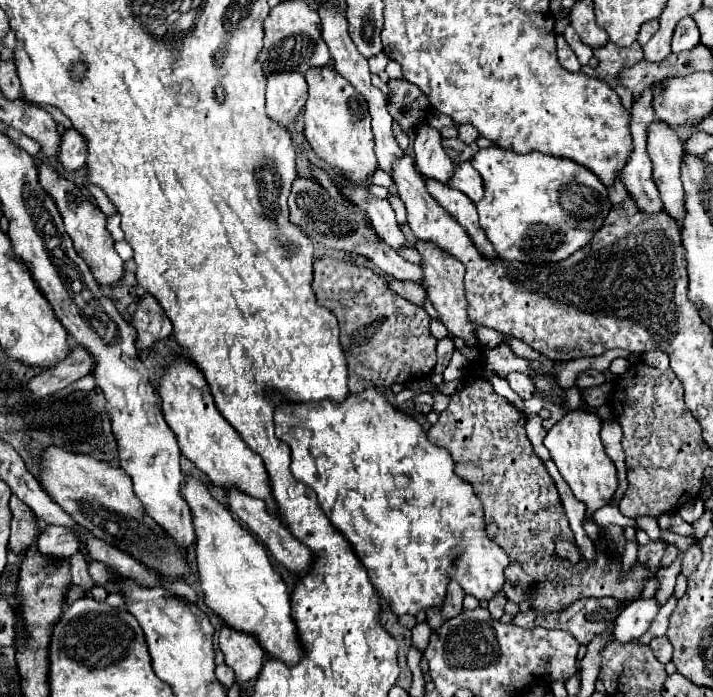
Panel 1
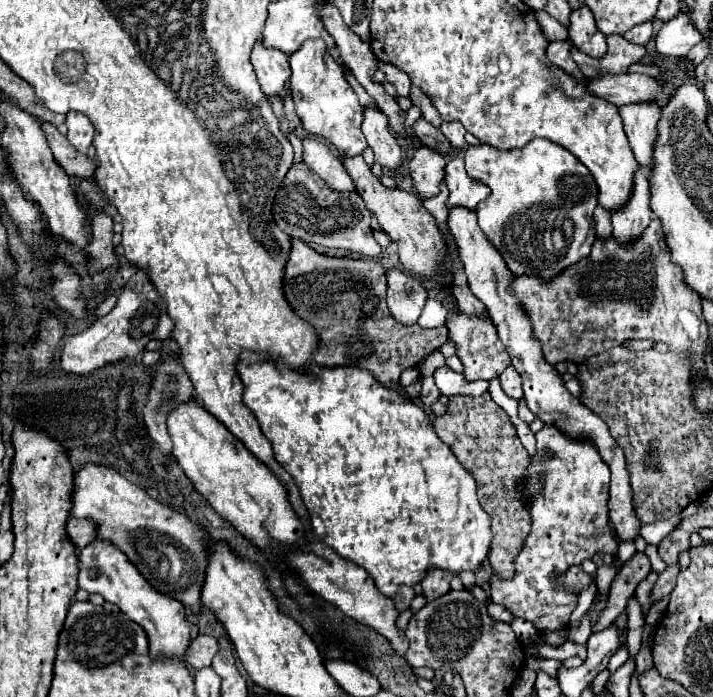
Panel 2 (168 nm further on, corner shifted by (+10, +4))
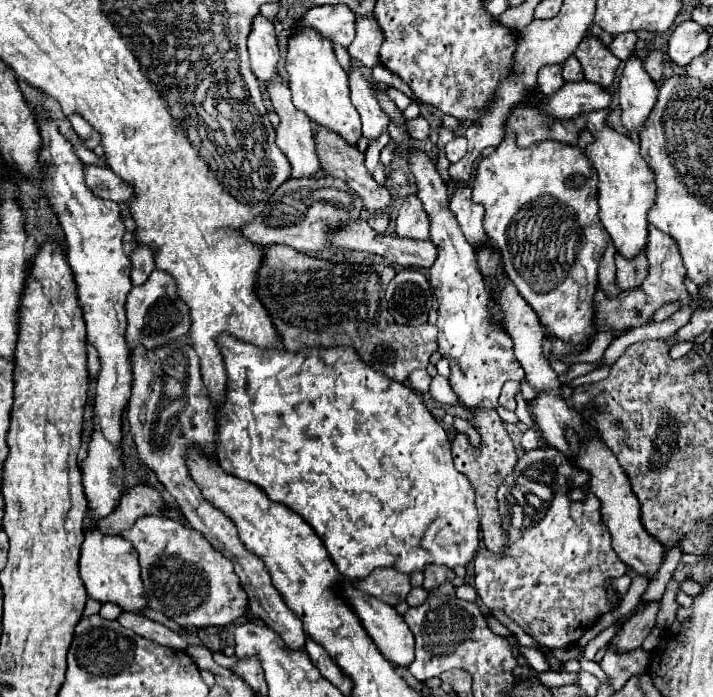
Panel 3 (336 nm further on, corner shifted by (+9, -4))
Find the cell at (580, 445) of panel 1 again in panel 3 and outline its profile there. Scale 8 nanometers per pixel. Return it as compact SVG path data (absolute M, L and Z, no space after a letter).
M536 448L536 450L532 450L532 452L522 454L522 456L518 458L518 462L516 462L514 472L508 476L506 482L500 484L498 496L496 496L496 498L498 498L500 518L502 518L502 528L504 528L504 532L508 534L506 550L500 552L500 554L494 554L494 552L490 552L486 546L480 546L478 552L476 552L476 556L474 556L474 566L476 566L476 568L474 568L474 570L476 570L474 588L476 588L478 596L480 596L480 600L482 600L490 610L494 610L494 608L504 610L506 616L510 616L532 640L536 640L536 642L542 644L542 646L550 646L550 648L572 646L588 628L592 628L592 626L596 624L596 620L598 620L602 614L610 612L610 610L612 610L612 604L610 604L610 598L608 598L608 592L606 592L606 580L608 580L608 578L616 578L616 576L624 576L624 572L628 570L628 566L622 564L622 560L618 560L618 556L611 546L611 536L606 532L606 528L602 526L600 508L598 508L600 500L598 500L594 494L588 494L584 502L572 502L572 500L568 498L568 490L570 490L570 488L568 488L568 478L572 478L576 486L586 486L586 484L588 484L586 472L580 470L580 468L576 468L576 466L572 468L570 462L566 460L566 456L564 456L562 452L558 452L556 448Z

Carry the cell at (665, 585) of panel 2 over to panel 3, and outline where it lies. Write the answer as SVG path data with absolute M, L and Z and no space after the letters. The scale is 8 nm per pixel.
M658 602L646 604L638 614L634 614L622 628L620 632L610 640L610 646L624 654L630 650L636 650L642 646L642 640L652 632L656 626L656 614L658 614Z

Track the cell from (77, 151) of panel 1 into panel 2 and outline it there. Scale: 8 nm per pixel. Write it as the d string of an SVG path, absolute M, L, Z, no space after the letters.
M69 112L67 120L65 120L65 126L67 126L67 140L69 140L69 144L77 152L85 154L87 148L91 146L93 134L95 134L93 124L89 124L89 120L85 116L81 116L79 112Z

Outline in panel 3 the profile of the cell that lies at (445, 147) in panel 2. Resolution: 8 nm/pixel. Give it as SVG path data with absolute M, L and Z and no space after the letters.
M422 116L406 120L406 130L410 132L410 136L414 140L428 140L428 136L430 136L430 126Z

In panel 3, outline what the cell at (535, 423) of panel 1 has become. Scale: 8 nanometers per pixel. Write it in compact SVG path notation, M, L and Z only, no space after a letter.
M521 393L516 396L516 402L517 408L515 410L515 414L517 415L519 421L528 426L528 428L532 428L534 421L532 420L529 412L527 401L523 398Z

